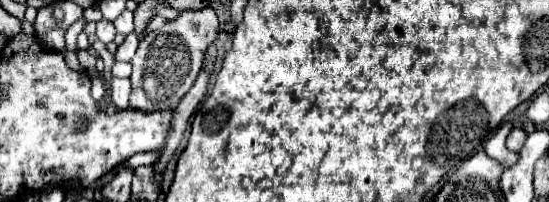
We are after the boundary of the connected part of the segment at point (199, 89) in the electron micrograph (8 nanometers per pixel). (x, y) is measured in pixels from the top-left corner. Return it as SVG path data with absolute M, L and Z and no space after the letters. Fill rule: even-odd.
M202 67L198 79L194 81L192 89L184 95L184 99L178 103L178 107L174 109L174 115L172 115L172 123L170 123L170 131L168 131L168 137L166 137L166 143L164 147L158 151L158 161L154 163L154 173L156 175L162 175L168 161L172 159L174 151L178 149L180 145L180 139L186 131L186 125L188 125L188 119L190 115L194 113L194 109L198 107L198 103L204 99L206 91L208 91L208 81L210 81L210 73L206 71L206 67Z

